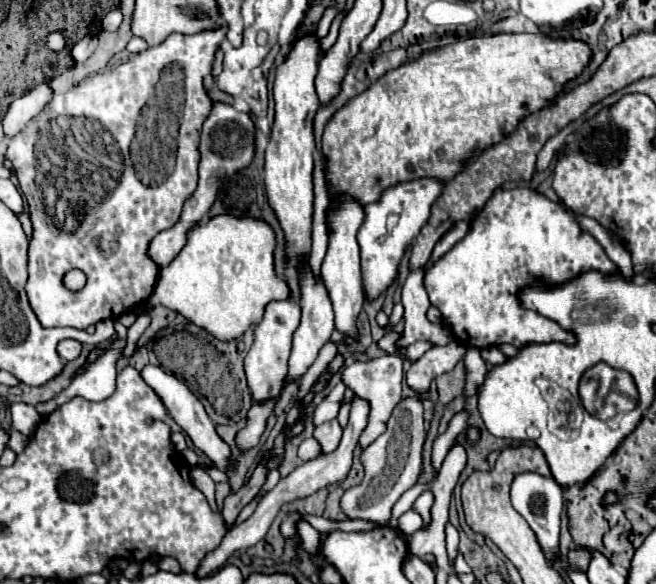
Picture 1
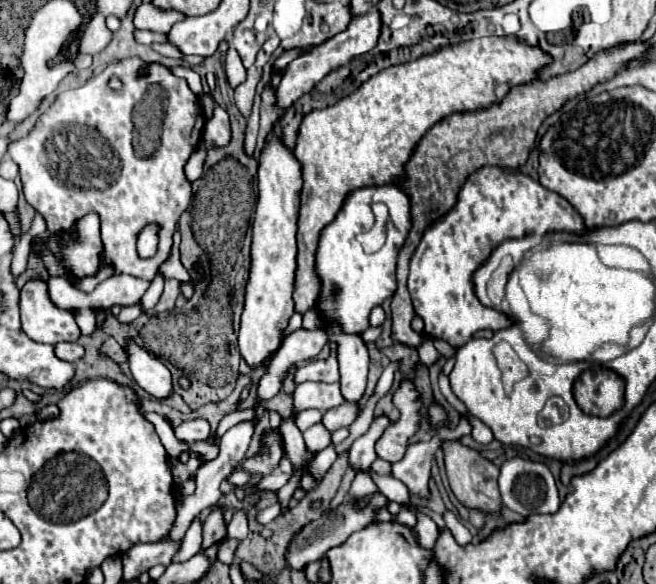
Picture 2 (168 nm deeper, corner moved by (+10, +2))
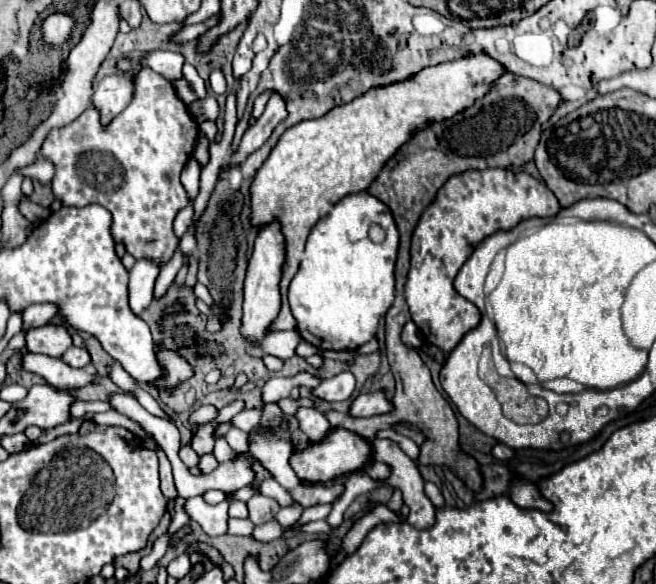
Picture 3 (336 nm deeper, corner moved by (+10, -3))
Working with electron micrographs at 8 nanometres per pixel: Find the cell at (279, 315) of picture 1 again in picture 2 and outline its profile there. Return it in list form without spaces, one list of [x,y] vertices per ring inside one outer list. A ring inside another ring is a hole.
[[[270,134],[258,166],[258,206],[252,222],[250,276],[238,330],[238,346],[250,368],[260,366],[282,342],[282,332],[294,314],[292,290],[296,272],[296,218],[300,210],[302,174],[292,150],[280,146],[280,138]]]

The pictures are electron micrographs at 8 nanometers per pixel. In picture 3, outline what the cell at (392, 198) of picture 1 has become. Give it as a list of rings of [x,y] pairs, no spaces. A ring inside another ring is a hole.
[[[368,191],[352,193],[340,199],[340,203],[336,203],[336,207],[308,235],[304,261],[300,263],[300,269],[288,289],[288,301],[292,315],[298,321],[298,333],[302,339],[318,349],[334,351],[350,351],[368,343],[378,329],[380,317],[390,309],[394,301],[394,263],[398,245],[400,235],[396,231],[396,223],[392,223],[392,211],[388,211],[380,199],[368,195]],[[370,225],[380,225],[384,229],[384,241],[374,243],[368,237]]]

